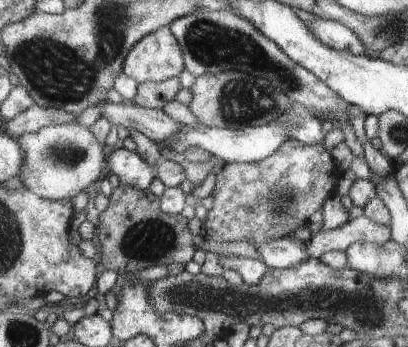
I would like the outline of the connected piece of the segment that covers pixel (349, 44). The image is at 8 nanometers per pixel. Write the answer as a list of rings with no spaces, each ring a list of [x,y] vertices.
[[[319,17],[319,22],[308,22],[309,28],[319,36],[329,48],[363,55],[367,47],[351,28],[344,24]]]

